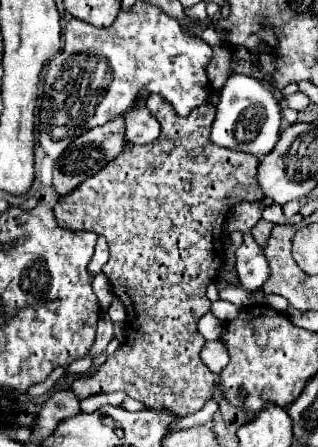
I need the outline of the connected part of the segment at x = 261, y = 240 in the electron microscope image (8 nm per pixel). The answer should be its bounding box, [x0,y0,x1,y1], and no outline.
[252,220,274,246]

